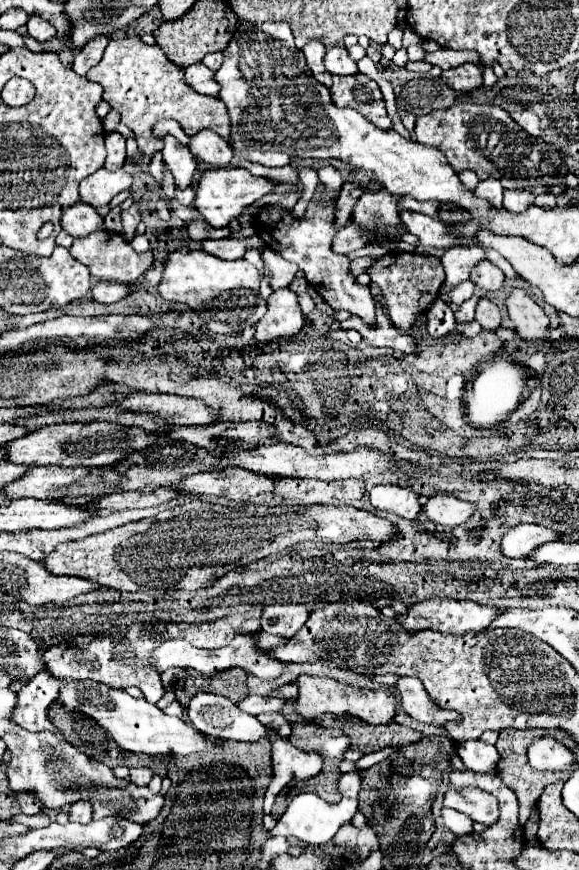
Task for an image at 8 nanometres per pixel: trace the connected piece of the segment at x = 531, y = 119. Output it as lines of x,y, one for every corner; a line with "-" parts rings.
519,111
519,113
511,113
511,117
533,137
541,135
541,127
539,127
539,117
531,111

